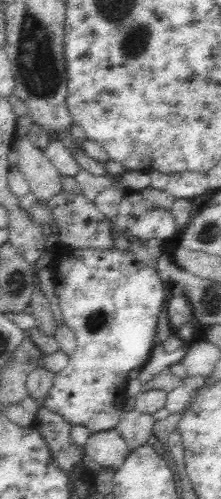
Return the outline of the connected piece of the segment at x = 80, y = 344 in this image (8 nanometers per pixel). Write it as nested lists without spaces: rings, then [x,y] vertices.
[[[113,245],[108,249],[73,250],[71,255],[54,262],[53,266],[55,296],[59,299],[65,324],[76,334],[77,348],[75,354],[69,357],[68,365],[55,373],[53,386],[43,399],[43,406],[71,425],[88,428],[90,434],[110,431],[117,428],[120,416],[128,407],[124,392],[119,387],[129,379],[128,371],[142,369],[151,358],[156,343],[158,313],[170,294],[170,286],[160,279],[154,267],[143,264],[132,252]]]

